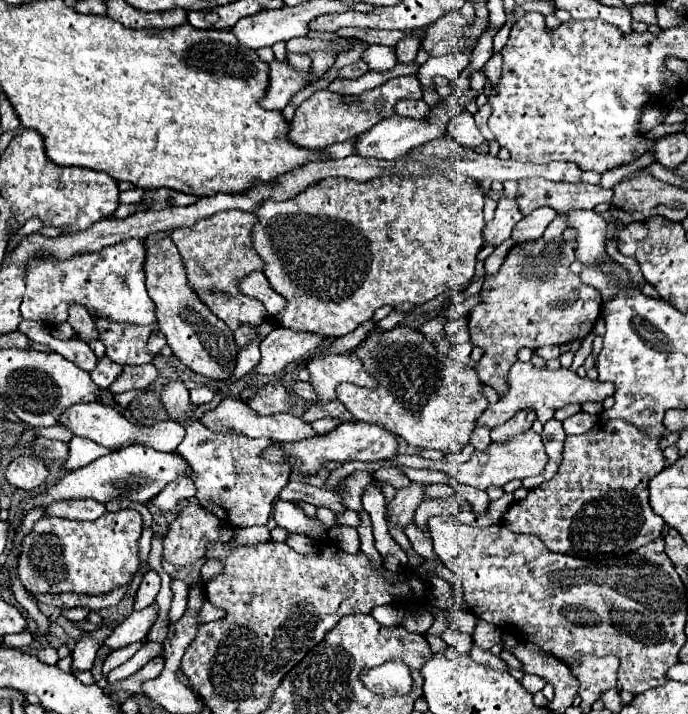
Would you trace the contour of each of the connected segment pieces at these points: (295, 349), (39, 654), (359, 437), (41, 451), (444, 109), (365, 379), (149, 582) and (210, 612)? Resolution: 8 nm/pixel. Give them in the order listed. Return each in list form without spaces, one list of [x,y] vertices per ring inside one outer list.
[[[276,328],[260,344],[262,360],[256,366],[256,372],[276,376],[284,372],[290,362],[310,358],[322,342],[322,336],[312,336],[308,332],[292,332],[290,328]]]
[[[40,648],[40,650],[36,650],[36,658],[40,658],[40,662],[44,662],[44,664],[56,664],[58,662],[58,652],[56,652],[56,648]]]
[[[344,422],[340,424],[334,432],[326,436],[316,436],[310,440],[300,440],[300,442],[286,442],[286,444],[274,444],[270,446],[264,456],[272,462],[280,462],[286,458],[292,468],[298,468],[302,474],[314,474],[320,468],[324,468],[326,460],[362,460],[362,462],[376,462],[376,460],[386,460],[394,458],[398,448],[398,436],[388,432],[382,424],[372,424],[372,422]]]
[[[36,438],[34,456],[42,458],[42,460],[66,460],[68,458],[68,444],[56,442],[56,440],[46,440],[46,438]]]
[[[468,90],[466,94],[452,94],[450,98],[444,98],[440,104],[430,108],[430,116],[426,120],[412,120],[412,118],[402,118],[402,116],[392,116],[392,118],[384,118],[378,124],[374,124],[374,128],[370,128],[368,132],[358,136],[356,142],[356,154],[364,156],[364,158],[378,158],[378,160],[398,160],[402,156],[406,156],[412,148],[422,146],[434,138],[440,138],[446,134],[446,126],[448,122],[462,114],[466,110],[466,106],[476,100],[480,92],[476,90]]]
[[[332,354],[320,360],[310,360],[308,370],[312,374],[310,384],[318,392],[316,402],[330,402],[336,398],[336,386],[342,382],[352,382],[358,386],[374,388],[376,380],[368,374],[362,362],[354,354]]]
[[[148,570],[138,586],[138,592],[134,598],[134,610],[142,610],[150,606],[156,600],[158,590],[160,590],[160,576],[154,570]]]
[[[204,602],[202,612],[200,612],[202,622],[212,622],[212,620],[218,620],[218,618],[224,618],[224,616],[226,616],[226,612],[224,612],[224,610],[216,608],[216,606],[214,606],[214,604],[210,604],[210,602]]]

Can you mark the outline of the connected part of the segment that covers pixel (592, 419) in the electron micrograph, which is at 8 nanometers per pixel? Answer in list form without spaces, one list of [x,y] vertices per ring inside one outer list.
[[[578,412],[576,416],[568,418],[564,422],[564,432],[566,434],[582,434],[582,432],[588,432],[594,424],[596,424],[598,416],[592,416],[592,414],[586,414],[586,412]]]

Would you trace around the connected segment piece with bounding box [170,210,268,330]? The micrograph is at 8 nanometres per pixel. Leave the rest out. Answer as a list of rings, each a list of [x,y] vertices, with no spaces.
[[[224,210],[216,216],[198,220],[192,228],[176,228],[176,232],[170,234],[182,254],[190,286],[198,292],[200,300],[228,324],[230,330],[236,330],[240,324],[258,326],[268,318],[268,312],[264,312],[260,300],[242,296],[238,290],[238,284],[244,276],[256,270],[264,270],[264,260],[252,246],[254,224],[256,216],[252,212]]]

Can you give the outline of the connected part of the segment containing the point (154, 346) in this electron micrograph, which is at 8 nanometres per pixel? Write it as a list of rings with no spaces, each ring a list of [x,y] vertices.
[[[158,330],[150,336],[150,340],[148,340],[148,350],[152,352],[152,354],[158,354],[162,348],[166,346],[166,338],[164,338],[164,334],[160,334]]]

